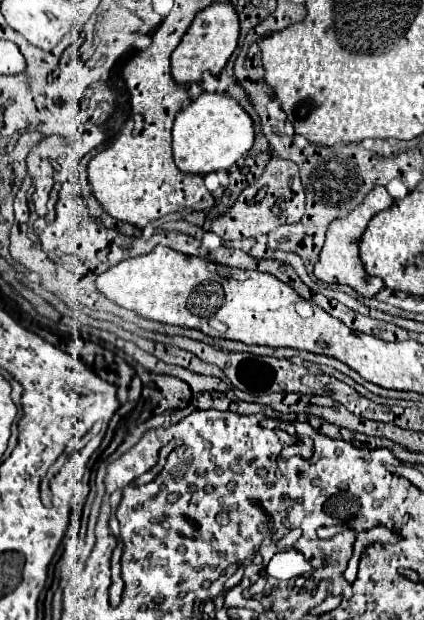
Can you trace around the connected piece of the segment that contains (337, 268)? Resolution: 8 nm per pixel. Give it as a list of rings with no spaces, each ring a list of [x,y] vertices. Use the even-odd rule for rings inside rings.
[[[375,187],[369,191],[369,195],[365,197],[365,201],[355,209],[351,211],[347,217],[343,219],[337,219],[329,225],[327,229],[327,239],[325,239],[325,245],[323,245],[323,251],[319,255],[319,261],[315,265],[315,277],[323,283],[341,283],[341,285],[349,285],[353,287],[361,297],[365,299],[371,299],[375,297],[381,289],[383,289],[383,281],[379,277],[369,277],[363,269],[363,263],[359,259],[359,241],[361,241],[361,235],[365,233],[367,229],[367,223],[369,219],[379,213],[379,211],[385,211],[393,205],[393,197],[387,193],[385,187]]]

